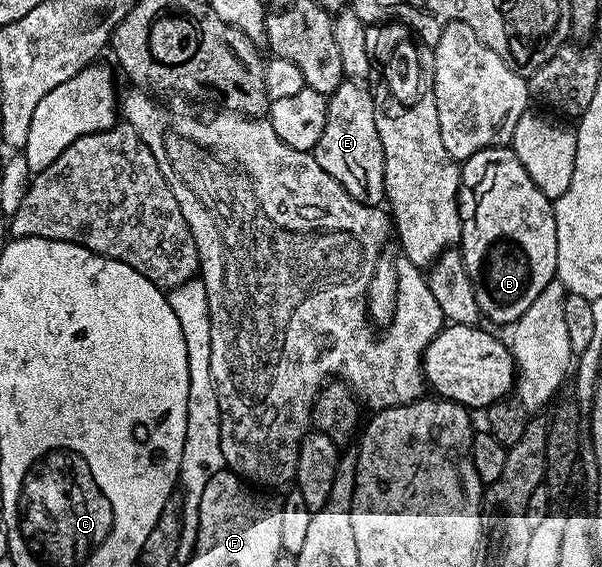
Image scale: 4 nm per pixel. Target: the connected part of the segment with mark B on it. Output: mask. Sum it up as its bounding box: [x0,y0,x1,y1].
[458,145,558,324]

